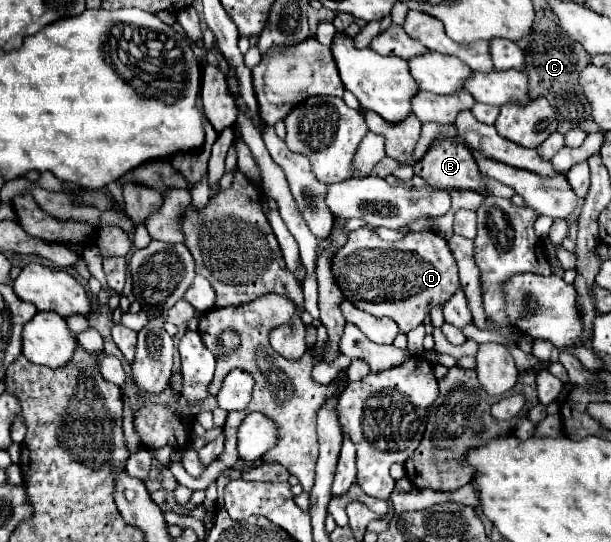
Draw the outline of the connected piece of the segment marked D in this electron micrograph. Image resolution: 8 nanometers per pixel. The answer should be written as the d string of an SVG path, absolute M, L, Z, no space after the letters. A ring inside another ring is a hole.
M359 228L333 258L333 272L347 300L373 316L389 316L407 334L437 304L445 304L459 288L457 264L447 242L435 232L409 232L399 242L385 242L373 230Z

